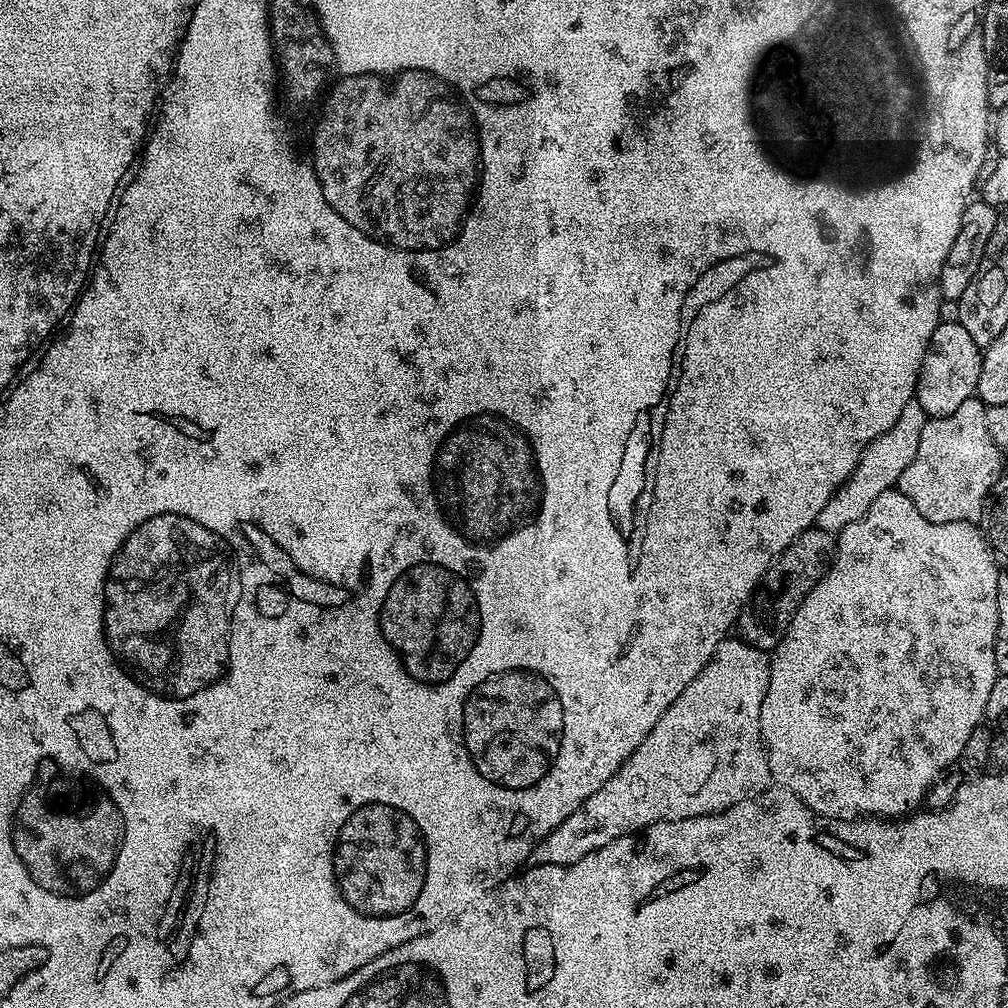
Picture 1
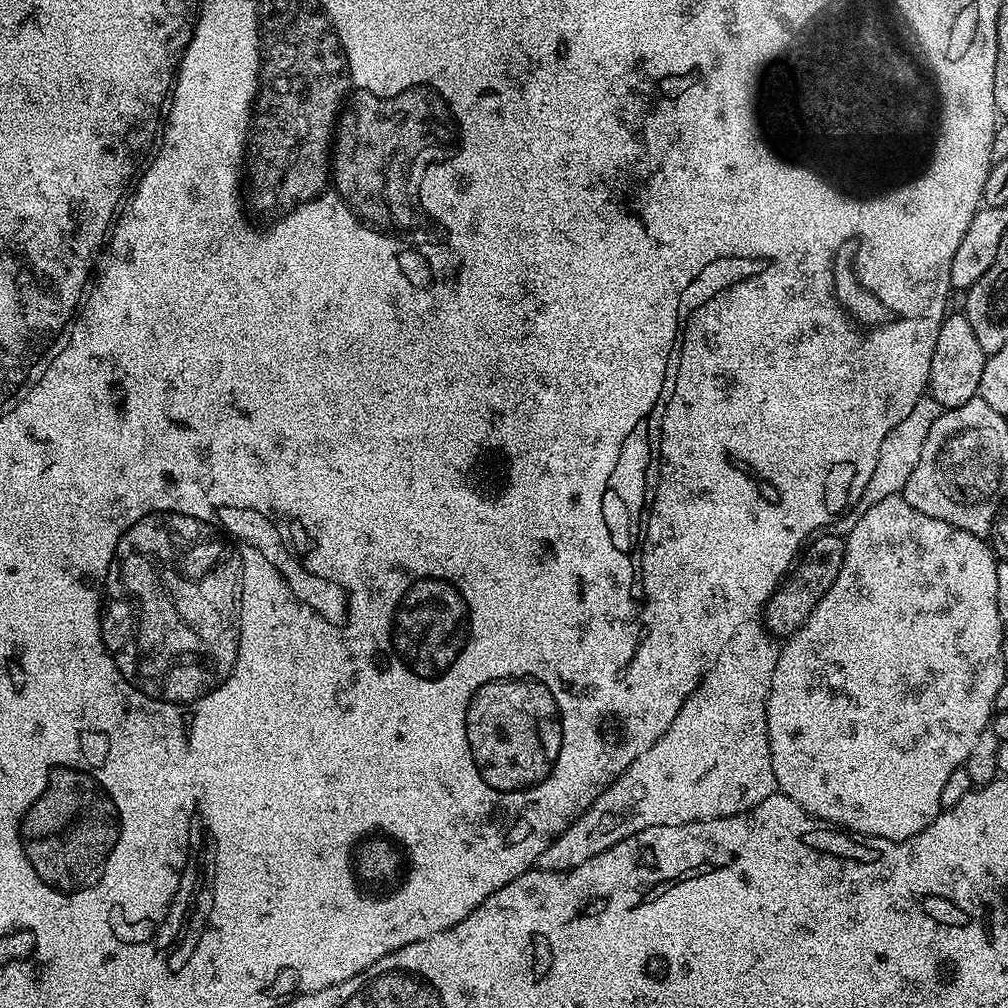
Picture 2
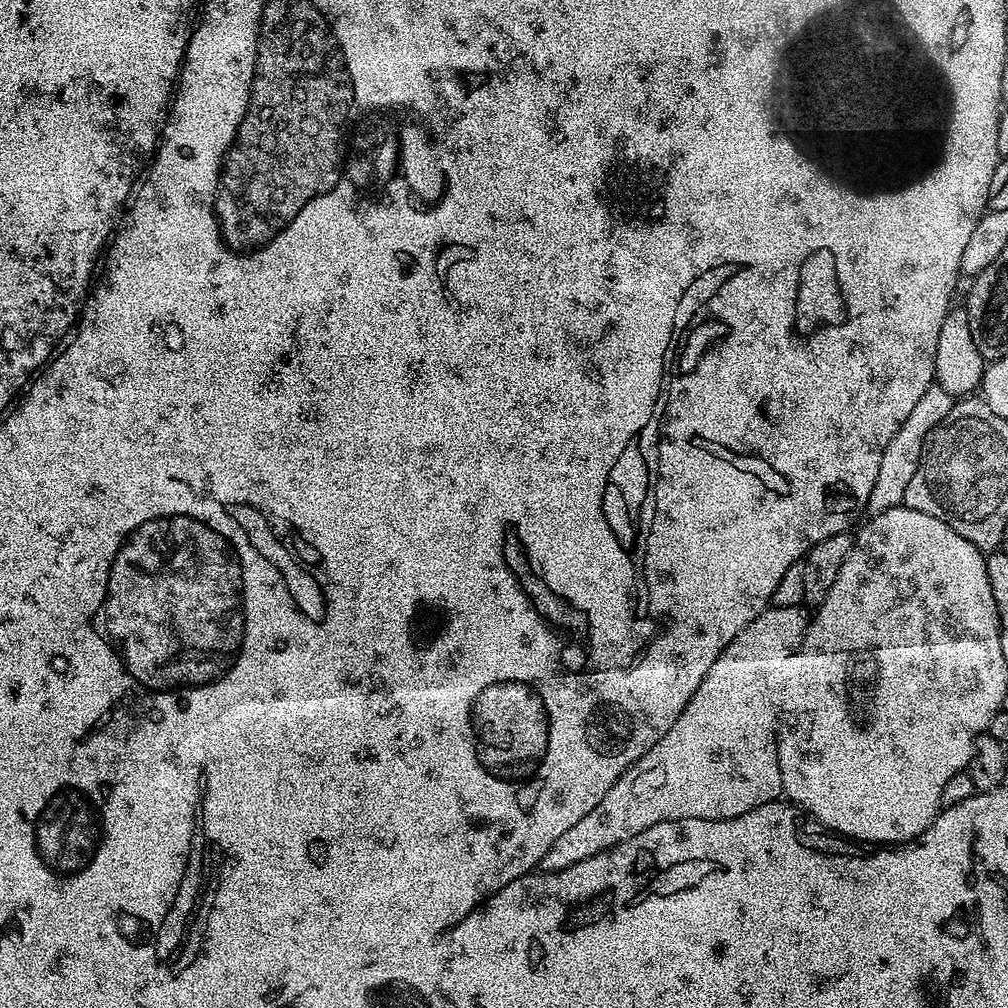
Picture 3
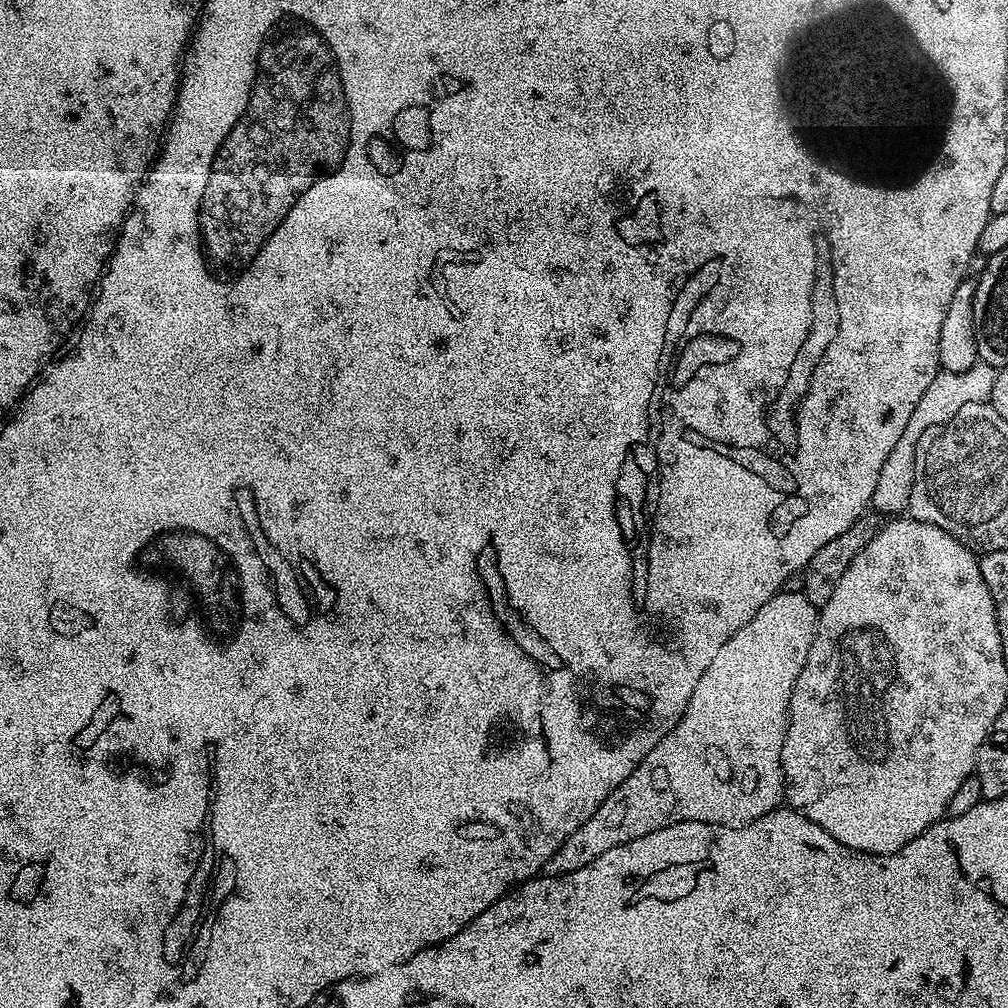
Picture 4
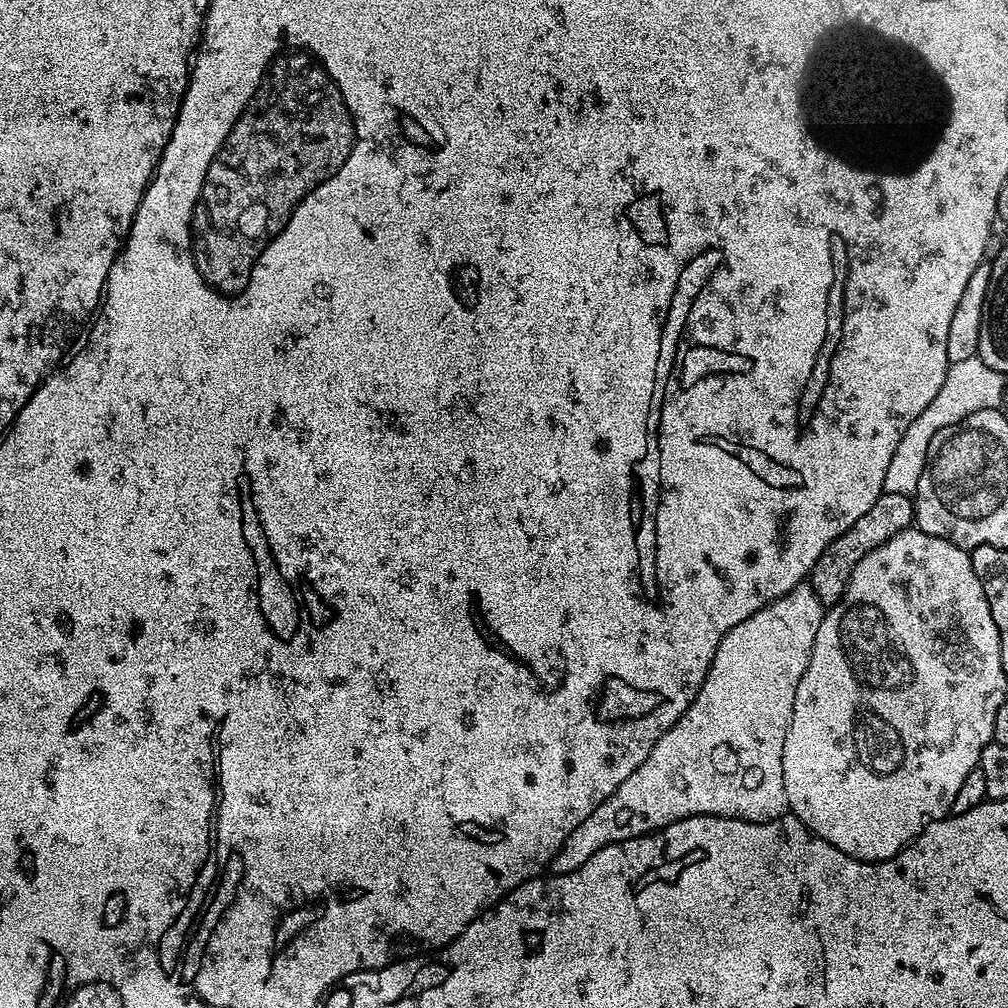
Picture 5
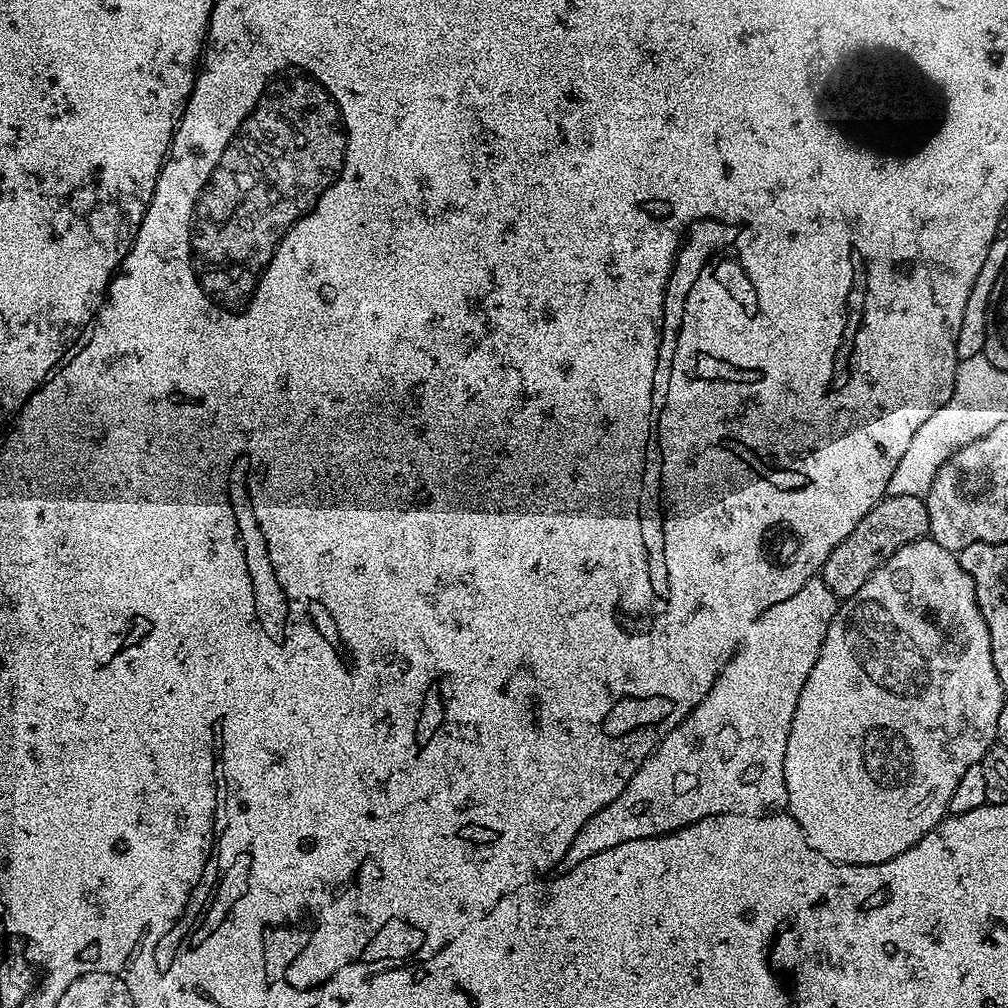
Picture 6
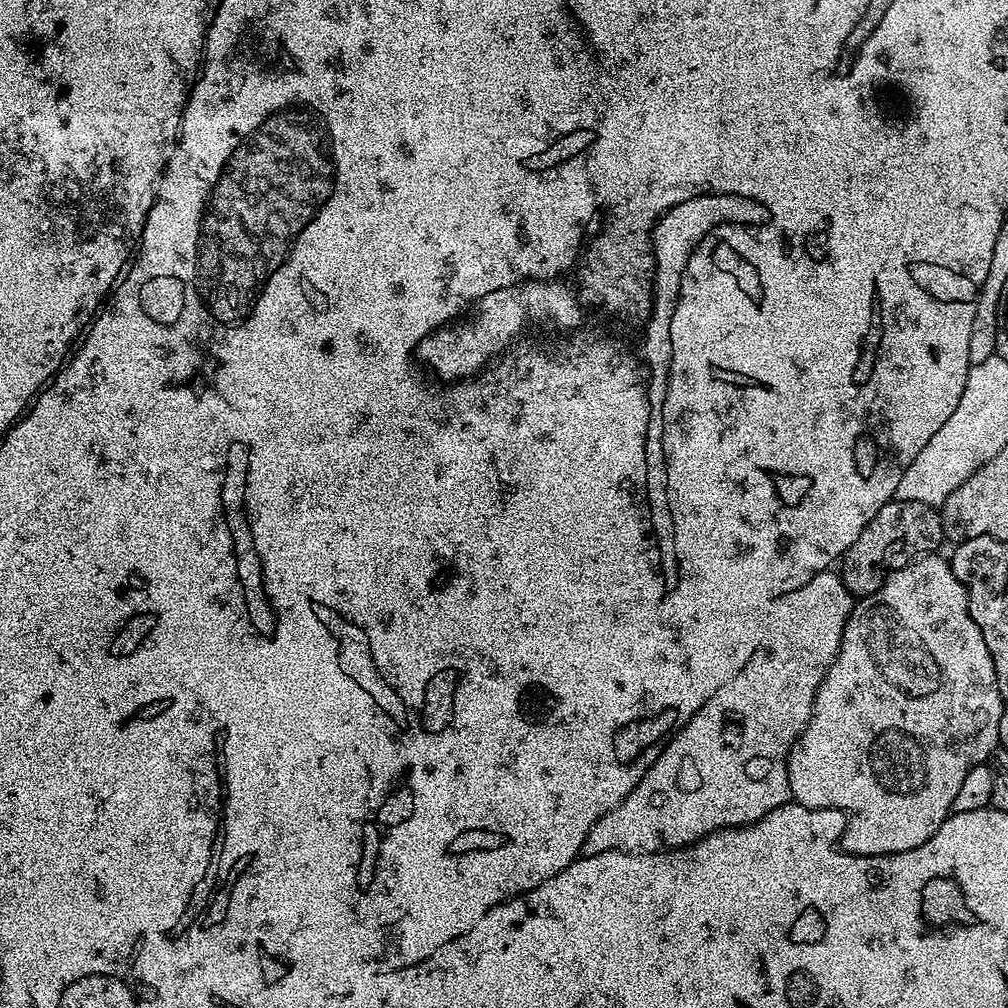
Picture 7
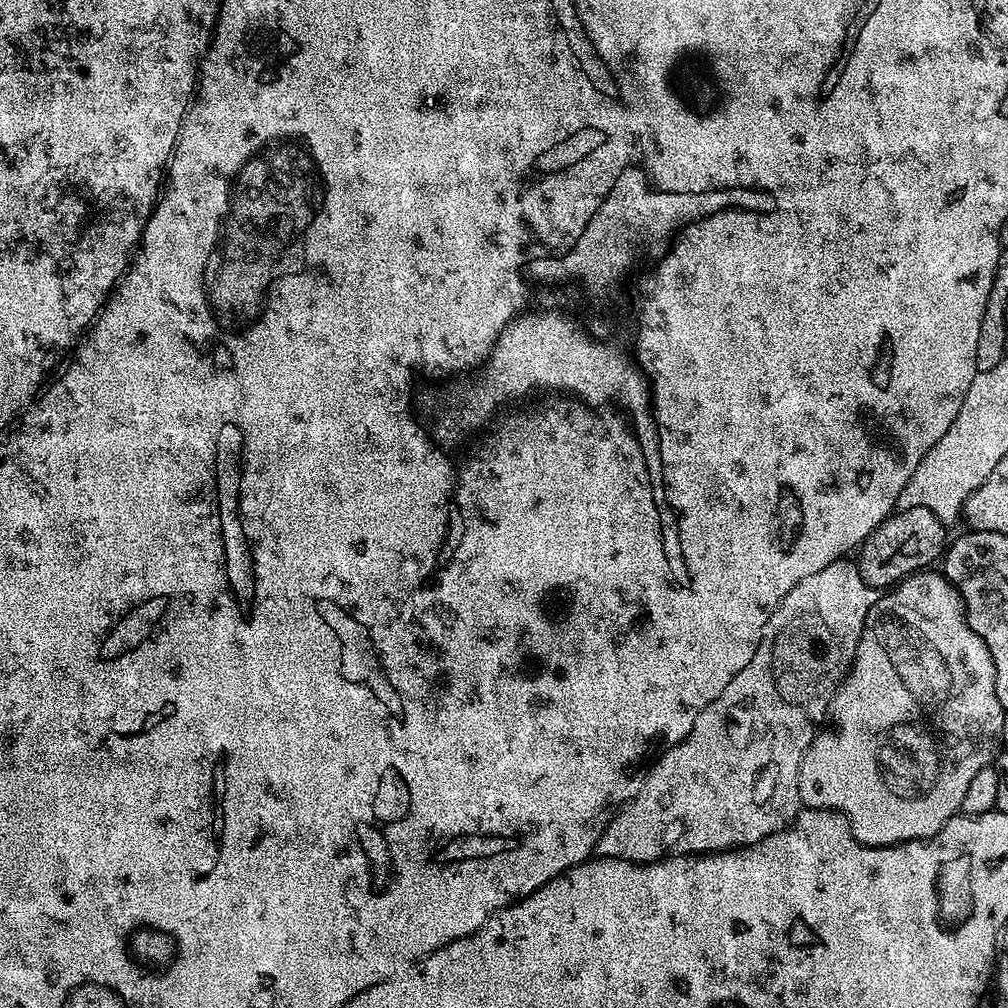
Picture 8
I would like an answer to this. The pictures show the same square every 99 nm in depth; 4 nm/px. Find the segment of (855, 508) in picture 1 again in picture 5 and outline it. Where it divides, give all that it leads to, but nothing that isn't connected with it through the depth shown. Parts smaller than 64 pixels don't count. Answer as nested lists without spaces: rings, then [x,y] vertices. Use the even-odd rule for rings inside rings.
[[[980,356],[949,364],[946,382],[942,382],[942,390],[938,390],[934,402],[930,402],[930,406],[926,406],[926,410],[922,410],[922,414],[910,422],[906,434],[902,434],[902,442],[898,442],[898,450],[894,450],[894,458],[890,458],[890,467],[886,469],[884,492],[915,497],[918,478],[922,478],[922,470],[926,466],[930,438],[934,438],[938,430],[954,426],[970,414],[987,408],[999,409],[1000,399],[1006,391],[1004,380],[1005,373],[990,370],[990,366],[986,366]]]

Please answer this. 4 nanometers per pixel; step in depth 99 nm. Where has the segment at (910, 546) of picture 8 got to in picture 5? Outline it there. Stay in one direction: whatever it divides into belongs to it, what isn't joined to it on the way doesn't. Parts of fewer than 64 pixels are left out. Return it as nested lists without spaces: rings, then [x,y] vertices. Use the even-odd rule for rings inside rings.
[[[889,492],[881,494],[874,502],[874,506],[870,506],[870,510],[866,510],[866,514],[862,514],[862,518],[858,518],[858,522],[854,522],[854,526],[846,530],[846,534],[834,538],[834,542],[830,542],[826,550],[822,550],[822,558],[814,562],[810,573],[810,583],[821,604],[831,606],[838,603],[850,582],[850,574],[854,574],[854,566],[858,566],[858,562],[862,562],[862,558],[866,558],[870,550],[878,550],[882,542],[890,542],[894,534],[904,532],[913,527],[913,524],[913,497]]]

